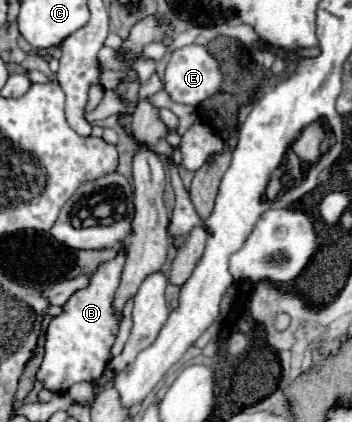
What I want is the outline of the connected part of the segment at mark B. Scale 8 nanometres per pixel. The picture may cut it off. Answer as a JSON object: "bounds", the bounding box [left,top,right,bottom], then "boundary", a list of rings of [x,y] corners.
{"bounds":[37,247,127,393],"boundary":[[[121,247],[111,261],[101,263],[89,275],[87,287],[77,289],[67,299],[67,303],[61,307],[63,309],[61,315],[51,319],[45,333],[43,363],[37,371],[37,381],[41,381],[45,389],[53,393],[61,393],[69,389],[73,383],[97,381],[103,375],[111,359],[113,343],[119,333],[119,311],[113,307],[113,299],[121,283],[125,259],[127,259],[127,251],[125,247]]]}

